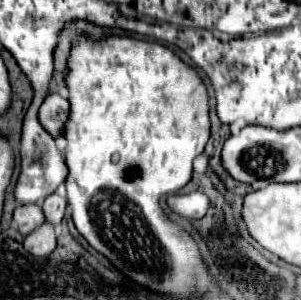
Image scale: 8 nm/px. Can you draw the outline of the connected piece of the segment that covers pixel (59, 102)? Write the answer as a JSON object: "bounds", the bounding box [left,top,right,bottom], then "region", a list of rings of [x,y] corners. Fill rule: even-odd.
{"bounds":[39,93,69,139],"region":[[[51,93],[39,109],[39,121],[51,135],[55,135],[55,139],[61,139],[65,133],[69,113],[69,101],[57,93]]]}

